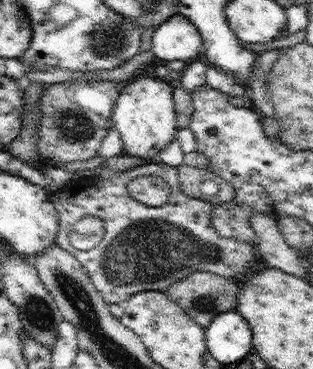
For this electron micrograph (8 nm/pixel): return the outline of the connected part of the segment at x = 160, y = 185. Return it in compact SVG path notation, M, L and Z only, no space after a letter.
M140 176L128 182L129 194L152 207L160 207L170 197L170 186L159 176Z

